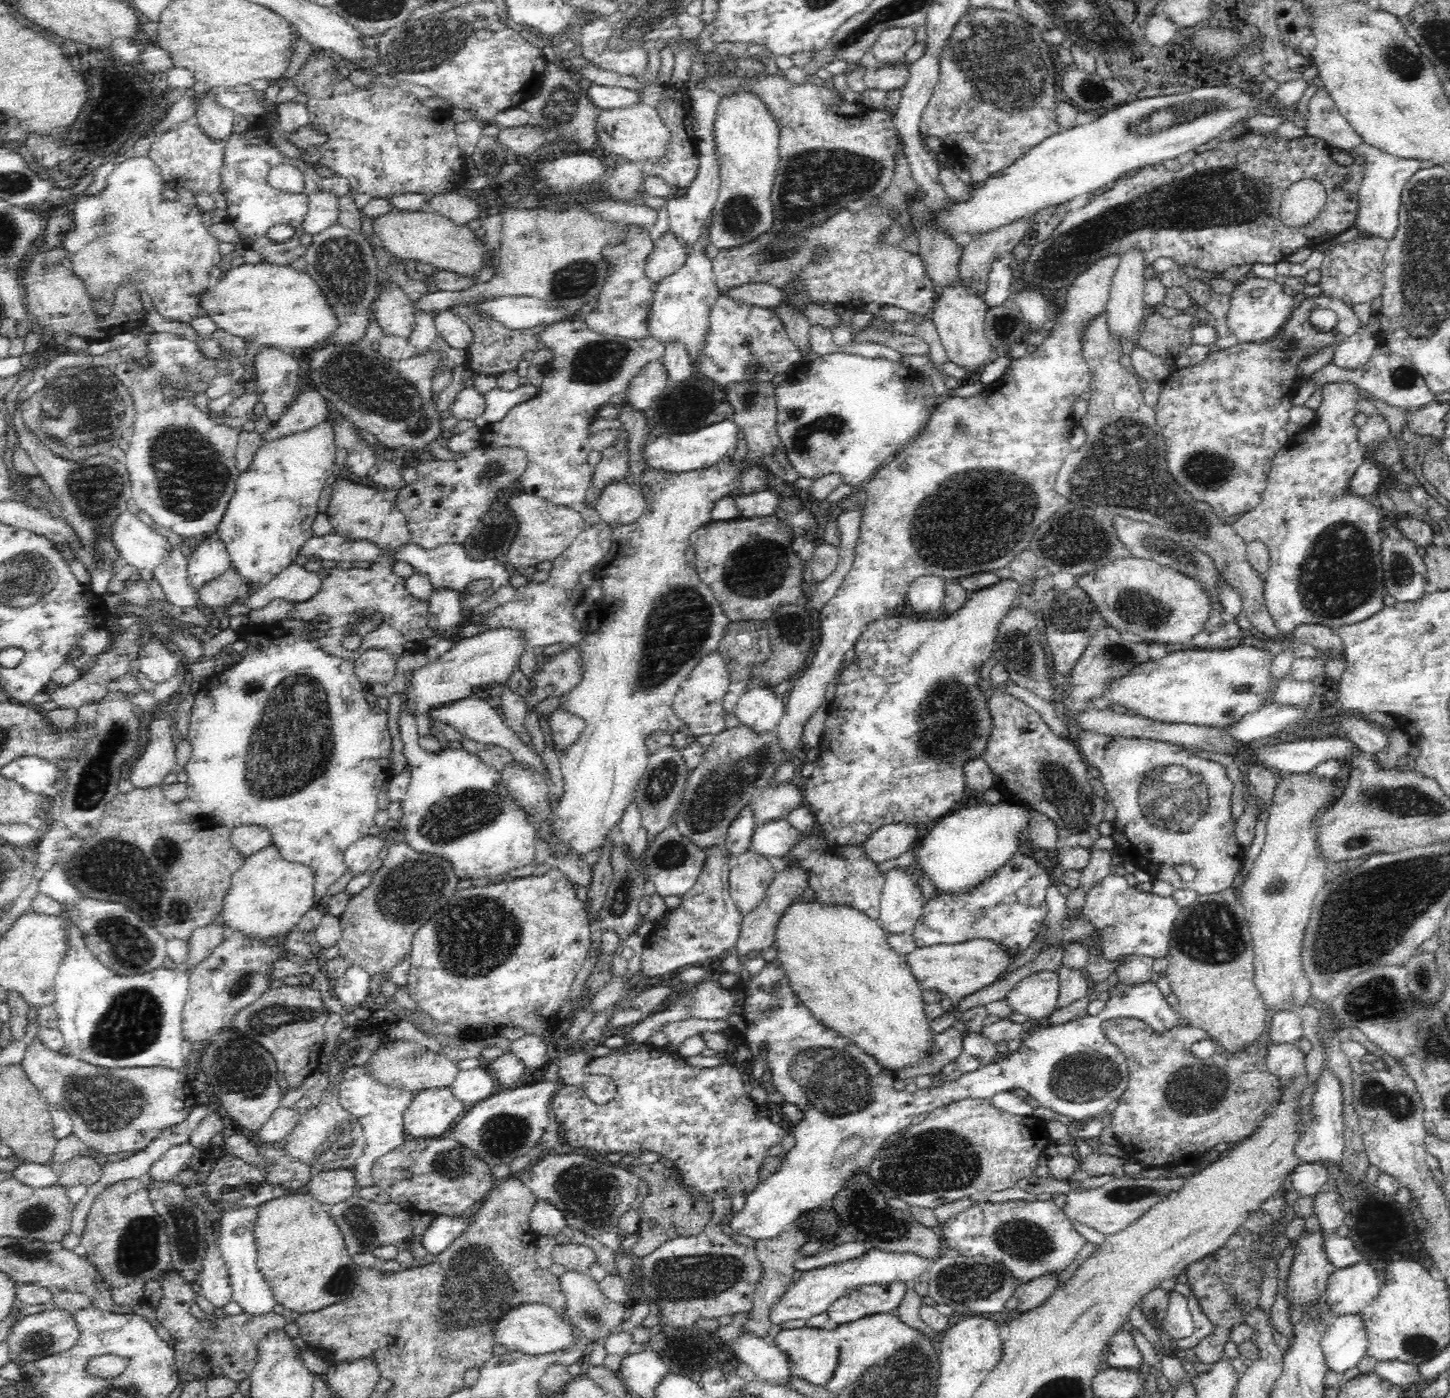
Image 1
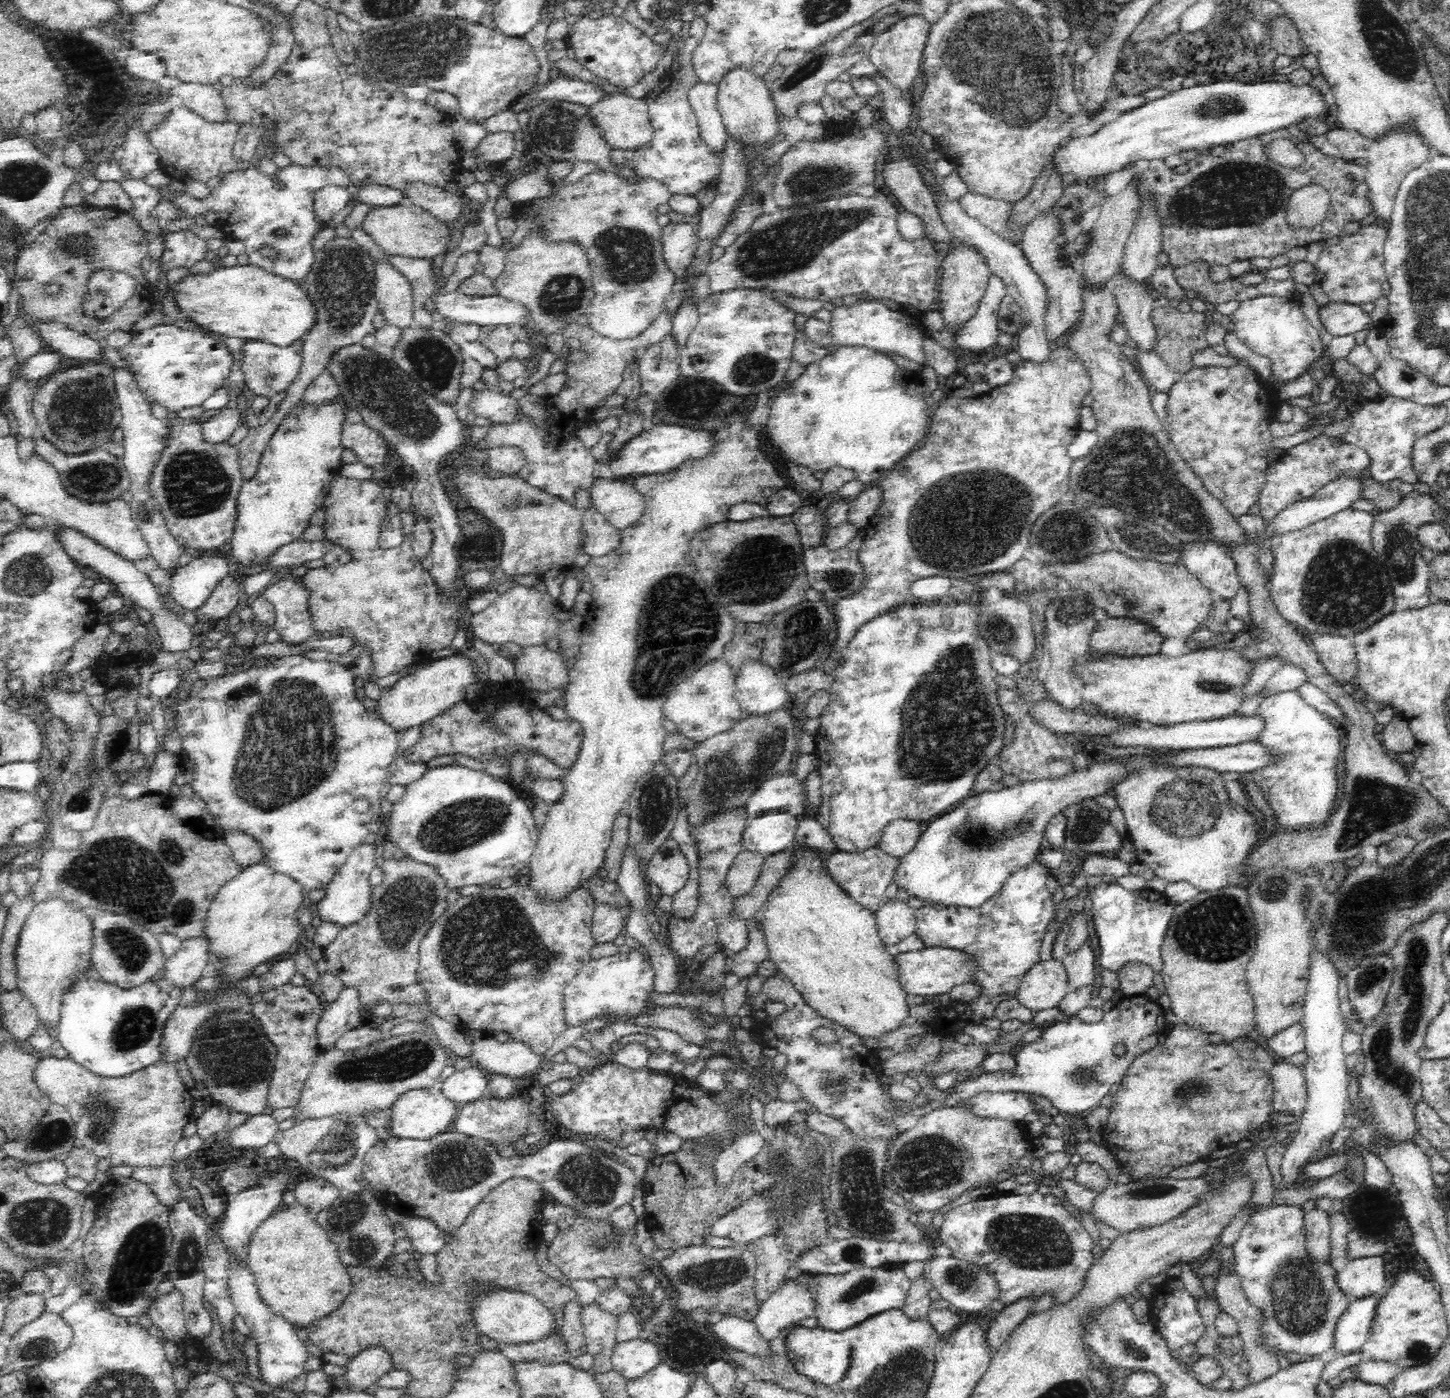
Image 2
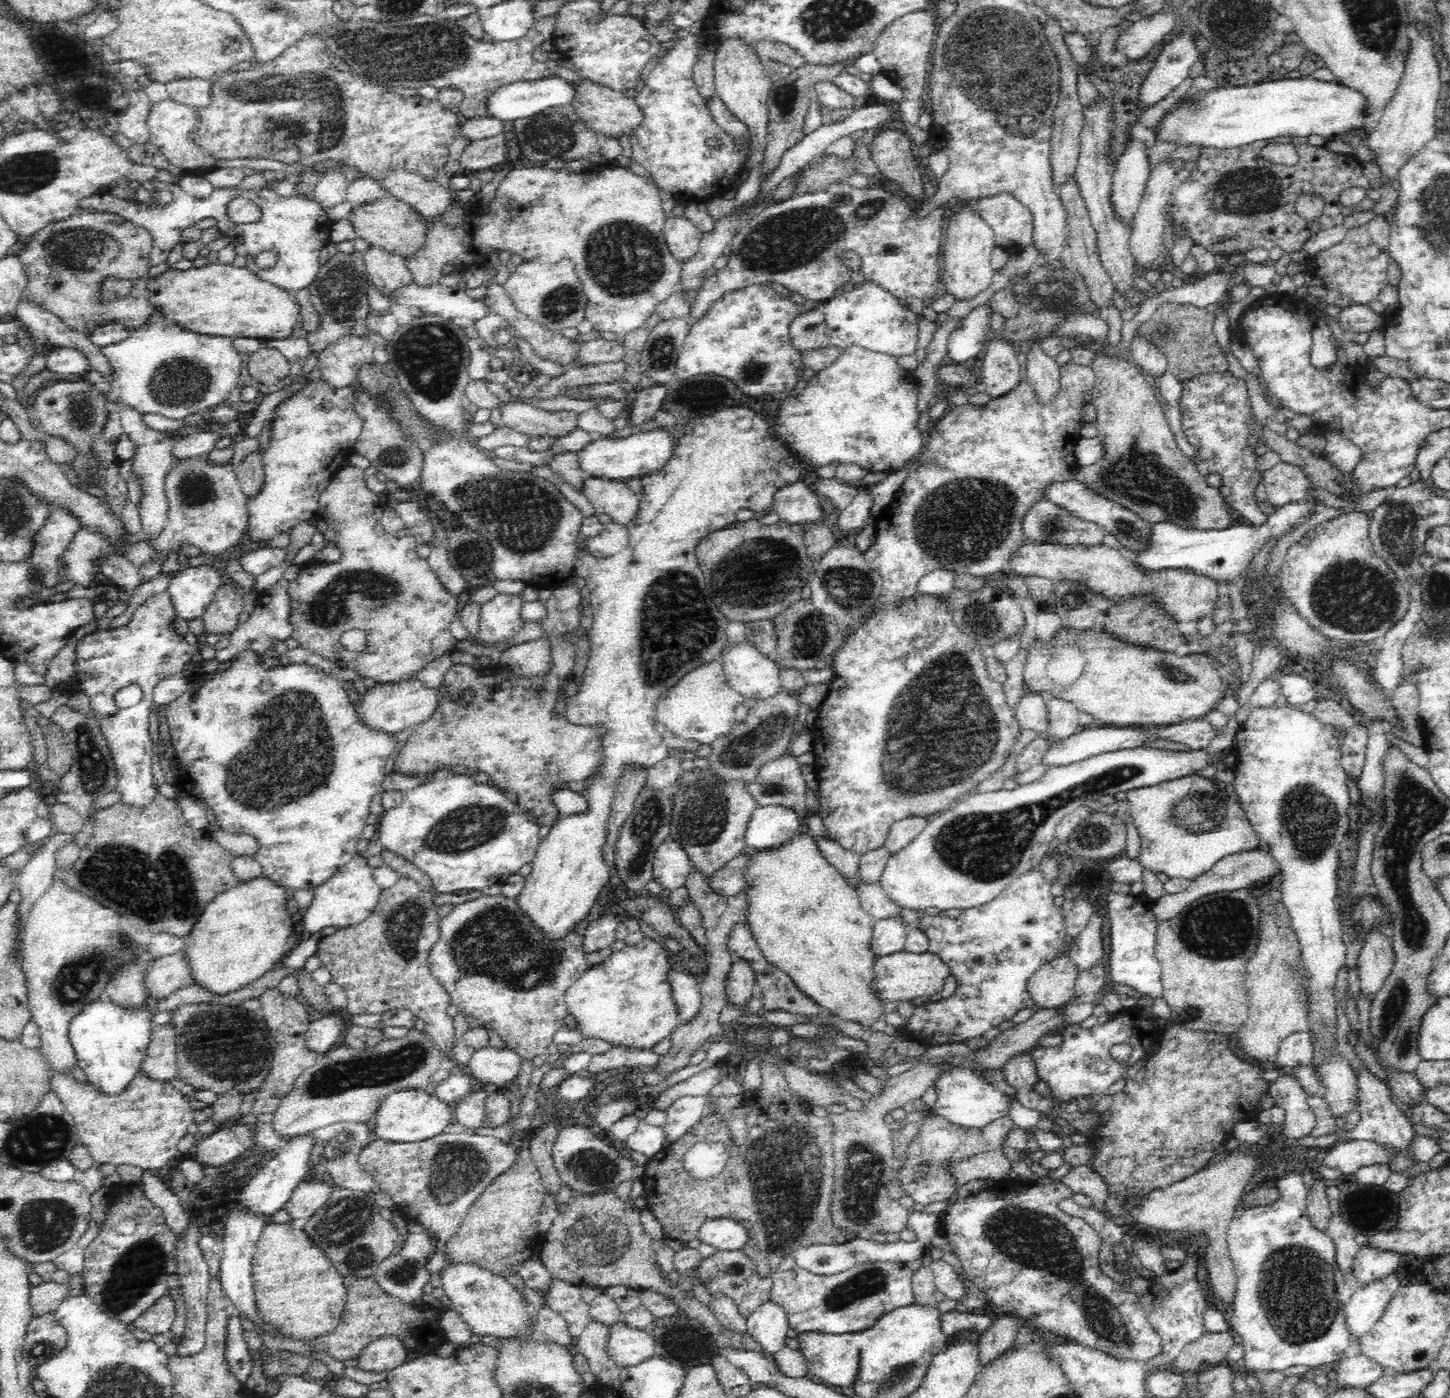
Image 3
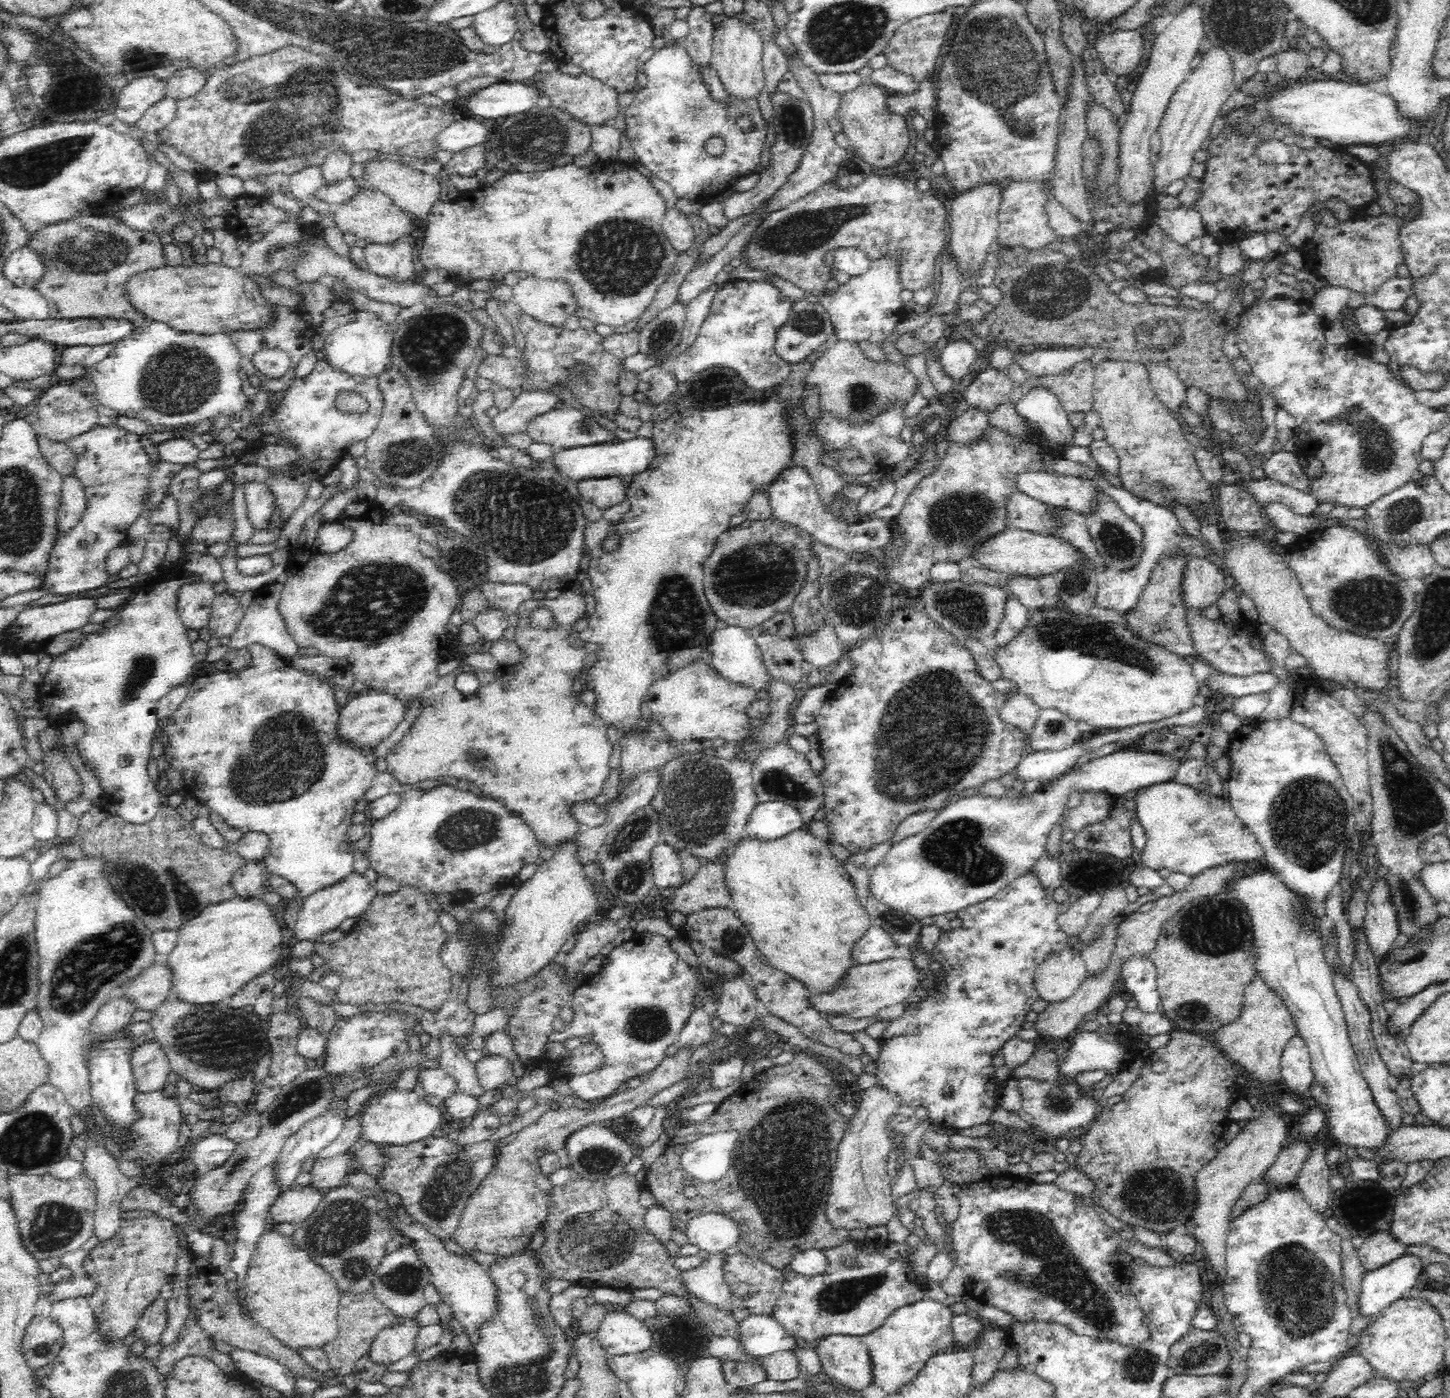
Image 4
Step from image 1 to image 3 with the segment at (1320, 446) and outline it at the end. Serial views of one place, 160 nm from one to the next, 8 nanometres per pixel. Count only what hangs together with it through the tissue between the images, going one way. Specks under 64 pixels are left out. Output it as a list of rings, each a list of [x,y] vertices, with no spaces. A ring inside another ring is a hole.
[[[1281,461],[1263,472],[1262,481],[1267,501],[1279,507],[1292,502],[1303,502],[1305,490],[1310,486],[1301,468]],[[1352,512],[1347,513],[1340,518],[1334,518],[1334,520],[1328,520],[1328,522],[1322,522],[1315,530],[1308,532],[1305,537],[1299,542],[1292,544],[1284,562],[1282,562],[1281,570],[1279,572],[1279,584],[1282,585],[1283,591],[1286,592],[1287,598],[1291,599],[1291,602],[1295,605],[1295,608],[1300,612],[1300,615],[1304,615],[1317,631],[1324,633],[1328,638],[1334,639],[1337,642],[1345,641],[1348,643],[1354,643],[1357,640],[1362,640],[1364,642],[1376,643],[1378,644],[1386,633],[1394,628],[1404,618],[1408,615],[1408,612],[1413,606],[1413,600],[1411,594],[1408,592],[1408,588],[1404,583],[1398,580],[1396,572],[1384,562],[1384,558],[1375,554],[1373,550],[1370,538],[1369,538],[1369,513],[1367,512]]]

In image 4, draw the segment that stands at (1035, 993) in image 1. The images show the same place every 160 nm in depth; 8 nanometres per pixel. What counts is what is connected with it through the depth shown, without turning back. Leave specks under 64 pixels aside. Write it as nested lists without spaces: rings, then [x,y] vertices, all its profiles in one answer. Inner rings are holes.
[[[1066,947],[1047,954],[1036,967],[1034,986],[1040,999],[1062,1002],[1070,998],[1088,976],[1088,967],[1079,948]]]

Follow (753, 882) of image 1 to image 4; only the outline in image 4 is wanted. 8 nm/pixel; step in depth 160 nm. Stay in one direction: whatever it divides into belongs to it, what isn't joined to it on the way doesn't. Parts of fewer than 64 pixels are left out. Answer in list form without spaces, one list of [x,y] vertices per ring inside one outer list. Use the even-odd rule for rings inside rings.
[[[704,861],[692,878],[685,880],[672,894],[675,911],[686,915],[700,909],[726,909],[731,896],[723,881],[723,863]]]

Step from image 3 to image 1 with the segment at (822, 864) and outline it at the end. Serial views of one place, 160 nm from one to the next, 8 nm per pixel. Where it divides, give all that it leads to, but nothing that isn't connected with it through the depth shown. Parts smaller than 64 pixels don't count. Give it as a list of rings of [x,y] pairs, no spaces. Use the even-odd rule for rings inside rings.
[[[800,895],[779,916],[774,946],[792,992],[823,1026],[850,1038],[897,1076],[908,1074],[910,1069],[906,1066],[928,1056],[926,1052],[936,1035],[930,1033],[930,1021],[926,1019],[925,1002],[922,1000],[923,990],[912,976],[904,956],[889,945],[879,921],[852,908],[852,905],[823,903],[816,898],[806,901]]]

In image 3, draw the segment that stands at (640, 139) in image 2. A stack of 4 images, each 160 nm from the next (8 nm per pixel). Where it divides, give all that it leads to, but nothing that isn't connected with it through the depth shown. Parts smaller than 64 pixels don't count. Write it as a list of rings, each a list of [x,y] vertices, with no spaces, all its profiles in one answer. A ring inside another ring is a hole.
[[[586,79],[571,82],[571,84],[574,87],[574,98],[568,105],[574,114],[584,122],[584,125],[594,130],[596,134],[602,133],[609,138],[629,137],[632,130],[642,122],[642,108],[636,105],[635,100],[630,96]]]

